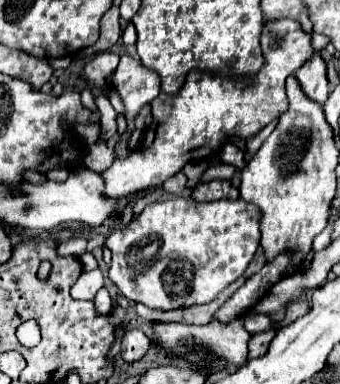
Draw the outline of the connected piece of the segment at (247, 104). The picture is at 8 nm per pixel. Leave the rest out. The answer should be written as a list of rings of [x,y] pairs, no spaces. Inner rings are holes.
[[[280,18],[280,20],[264,20],[262,36],[262,56],[264,64],[256,72],[254,80],[246,78],[226,78],[226,76],[214,76],[208,74],[206,70],[190,70],[186,76],[184,86],[176,94],[166,94],[160,92],[158,98],[154,98],[152,106],[152,124],[144,130],[144,138],[138,146],[138,150],[130,152],[126,158],[116,160],[108,170],[104,170],[100,176],[104,180],[104,198],[120,200],[126,198],[134,192],[146,190],[150,186],[162,186],[170,176],[180,172],[188,162],[204,162],[214,158],[220,148],[230,140],[230,138],[250,138],[256,136],[268,122],[276,120],[282,112],[288,110],[288,98],[284,90],[284,82],[288,76],[294,76],[298,68],[302,68],[318,50],[312,48],[312,34],[304,32],[302,26],[290,18]]]

